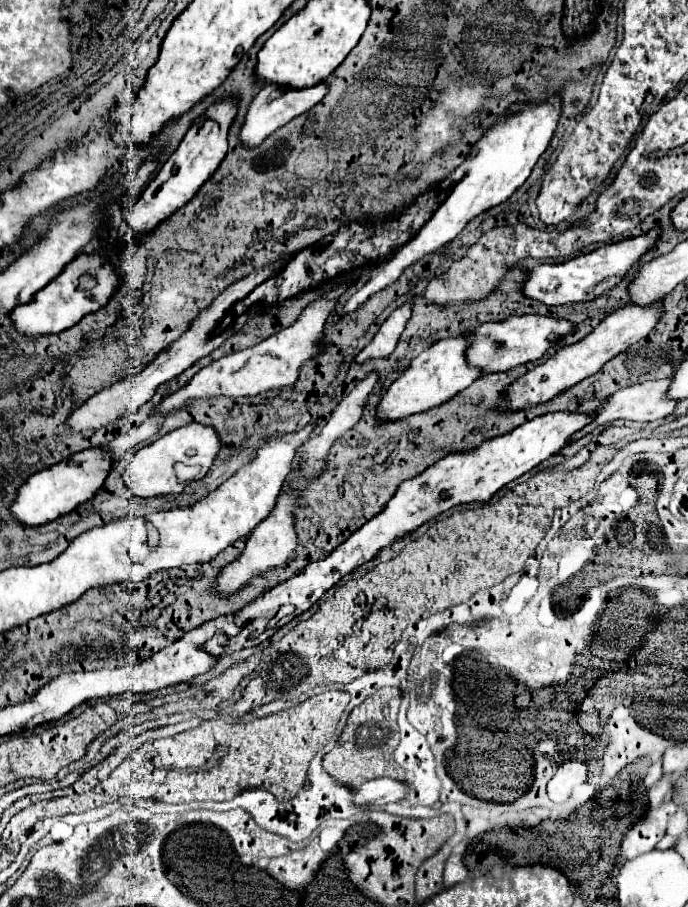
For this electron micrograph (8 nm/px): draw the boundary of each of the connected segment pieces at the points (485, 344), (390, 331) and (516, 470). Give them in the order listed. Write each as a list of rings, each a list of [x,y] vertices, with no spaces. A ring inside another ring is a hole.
[[[527,314],[527,316],[511,316],[503,322],[487,322],[479,326],[477,330],[471,330],[469,336],[469,350],[467,358],[473,366],[481,368],[483,372],[503,372],[511,370],[515,366],[539,360],[551,346],[555,346],[559,340],[563,340],[567,334],[575,332],[575,324],[563,318],[553,316],[539,316],[539,314]],[[501,342],[501,348],[495,348],[495,344]]]
[[[411,302],[403,304],[401,308],[397,308],[385,322],[383,326],[379,328],[379,332],[373,336],[373,340],[355,356],[357,362],[365,362],[369,358],[383,358],[383,356],[389,356],[395,346],[397,346],[397,340],[407,324],[411,316]]]
[[[551,412],[551,414],[543,414],[539,418],[533,418],[525,424],[521,424],[513,432],[497,436],[497,438],[493,438],[493,440],[469,450],[469,452],[445,456],[441,462],[429,466],[417,478],[405,480],[399,486],[399,490],[395,492],[395,496],[389,500],[389,508],[385,506],[385,510],[381,514],[377,514],[375,518],[365,522],[357,532],[353,532],[347,538],[347,542],[343,542],[339,548],[335,548],[325,560],[307,564],[303,572],[299,572],[297,576],[289,578],[287,582],[271,588],[267,594],[263,594],[255,602],[251,602],[243,610],[239,610],[237,620],[241,624],[243,622],[251,624],[253,620],[271,622],[277,616],[281,606],[285,606],[285,604],[295,606],[295,610],[289,616],[277,620],[273,626],[269,624],[271,632],[279,630],[281,626],[291,622],[295,616],[309,610],[343,576],[351,574],[361,564],[373,560],[379,554],[379,550],[383,550],[385,546],[391,546],[399,538],[403,538],[409,532],[417,530],[421,524],[429,522],[437,514],[441,514],[441,512],[445,512],[445,510],[449,510],[457,504],[489,502],[489,498],[497,490],[501,490],[505,484],[517,480],[519,476],[529,472],[531,468],[539,466],[541,462],[545,462],[547,458],[559,454],[565,446],[569,446],[573,434],[579,432],[583,426],[587,426],[587,422],[591,422],[591,418],[595,418],[595,412]]]

